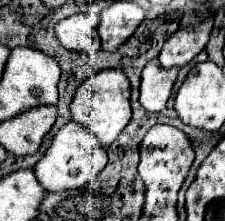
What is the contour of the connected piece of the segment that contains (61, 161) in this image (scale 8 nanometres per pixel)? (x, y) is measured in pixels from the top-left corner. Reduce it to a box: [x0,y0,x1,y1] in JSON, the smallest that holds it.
[34,121,108,191]

